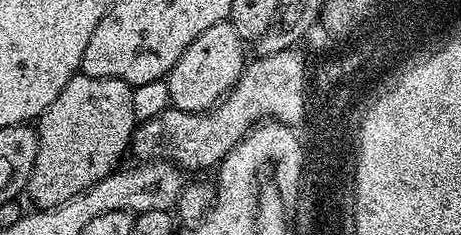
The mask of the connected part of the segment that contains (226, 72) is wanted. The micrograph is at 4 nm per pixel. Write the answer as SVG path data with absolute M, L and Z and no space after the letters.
M230 20L215 23L215 27L207 27L187 51L175 63L167 78L171 91L171 105L174 109L182 109L188 113L203 113L213 108L237 85L237 80L247 68L245 61L246 42L241 40L239 31L235 31Z

